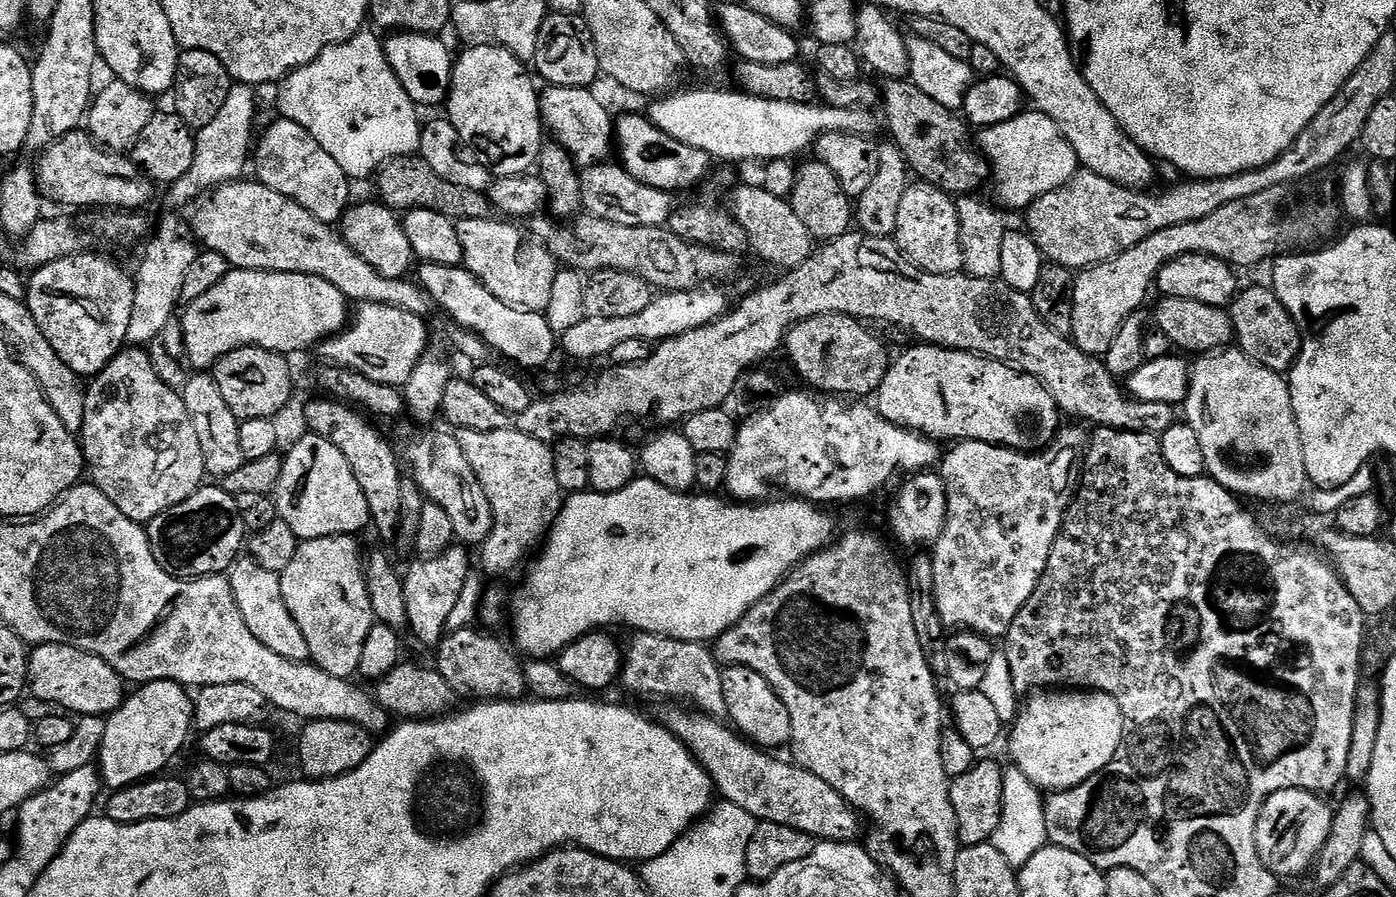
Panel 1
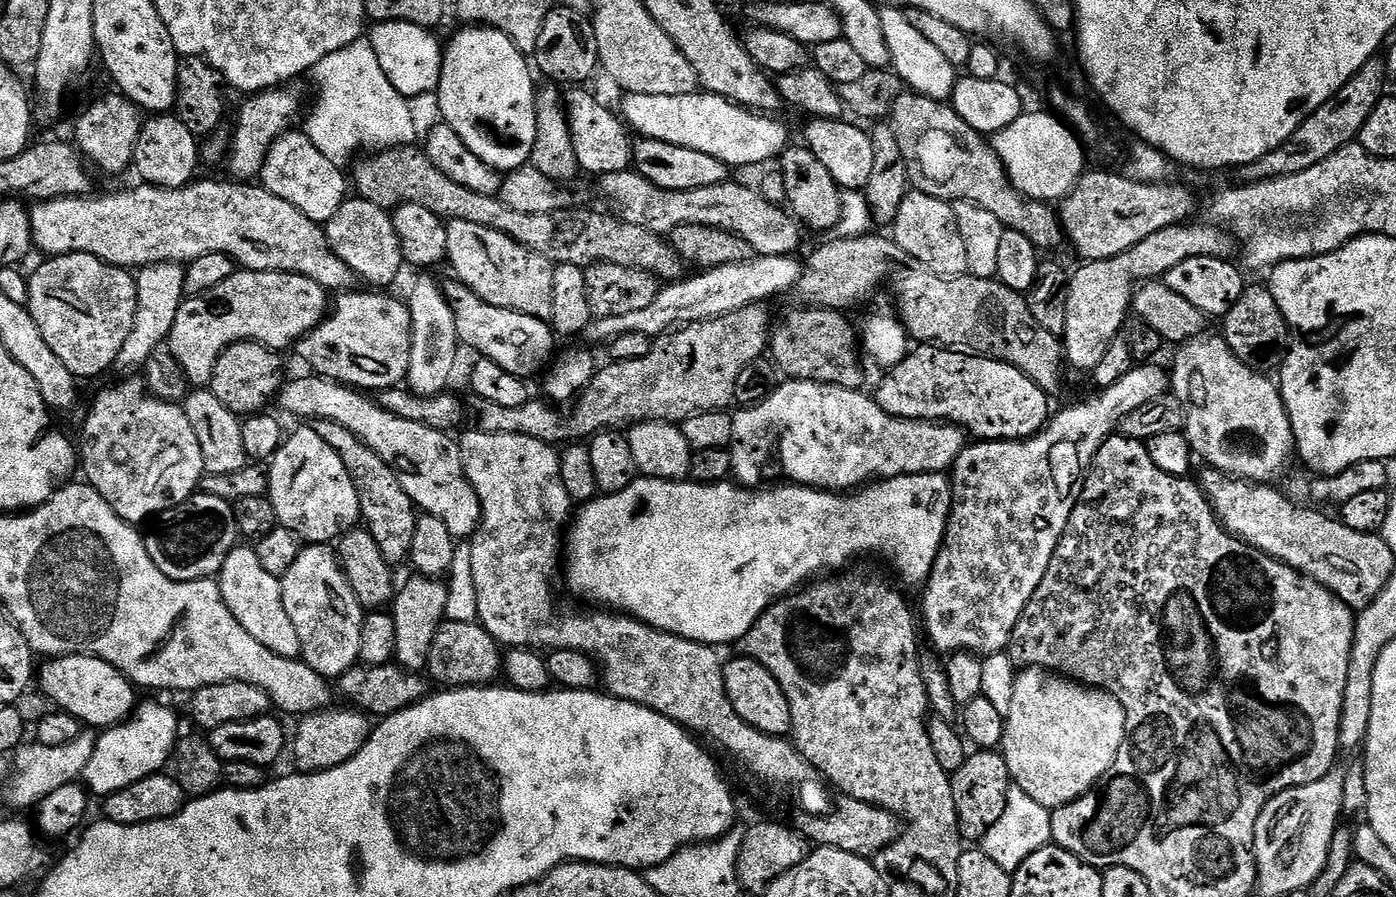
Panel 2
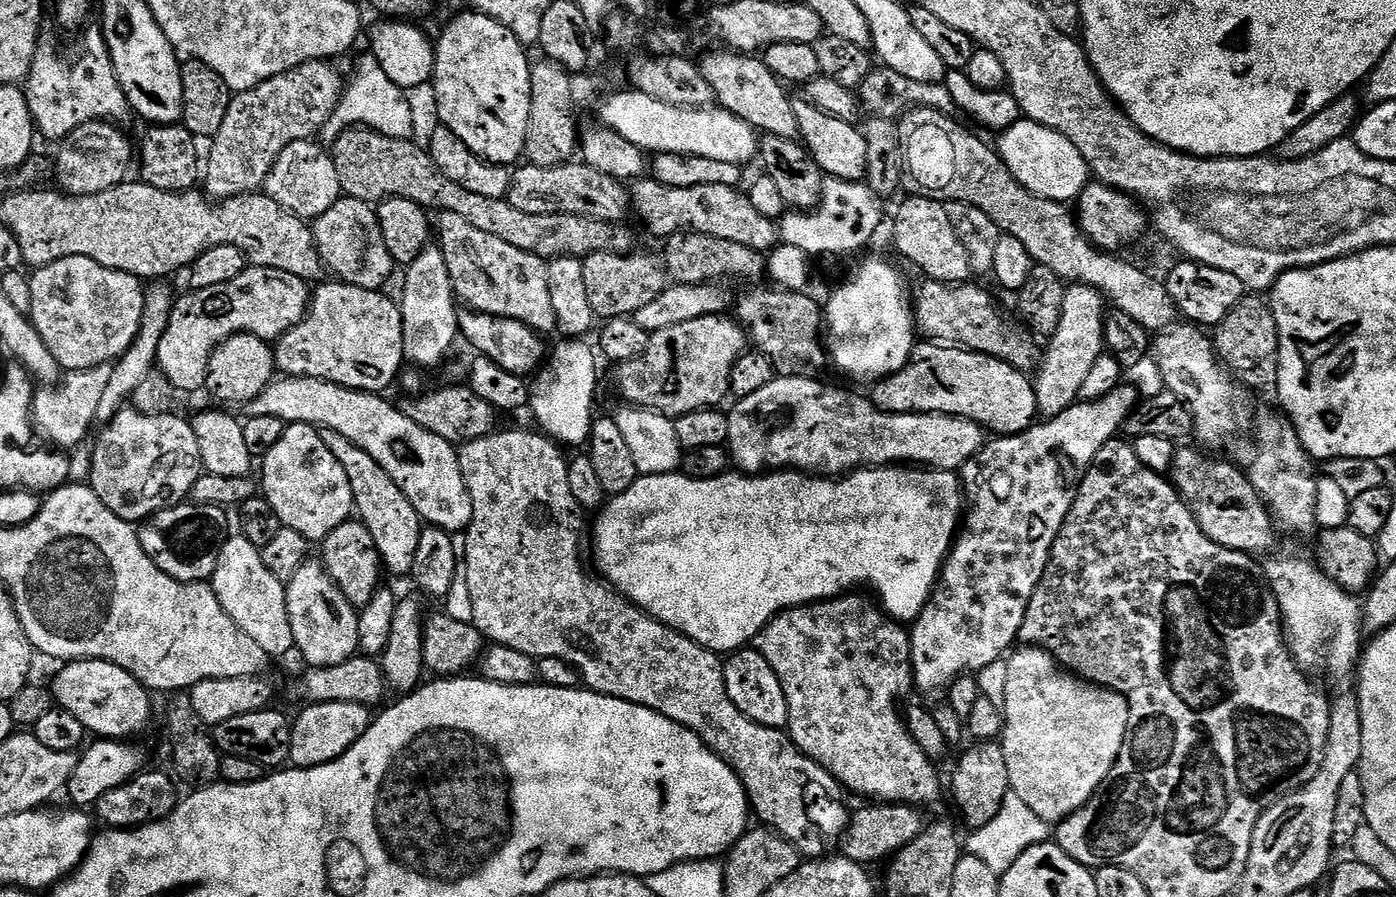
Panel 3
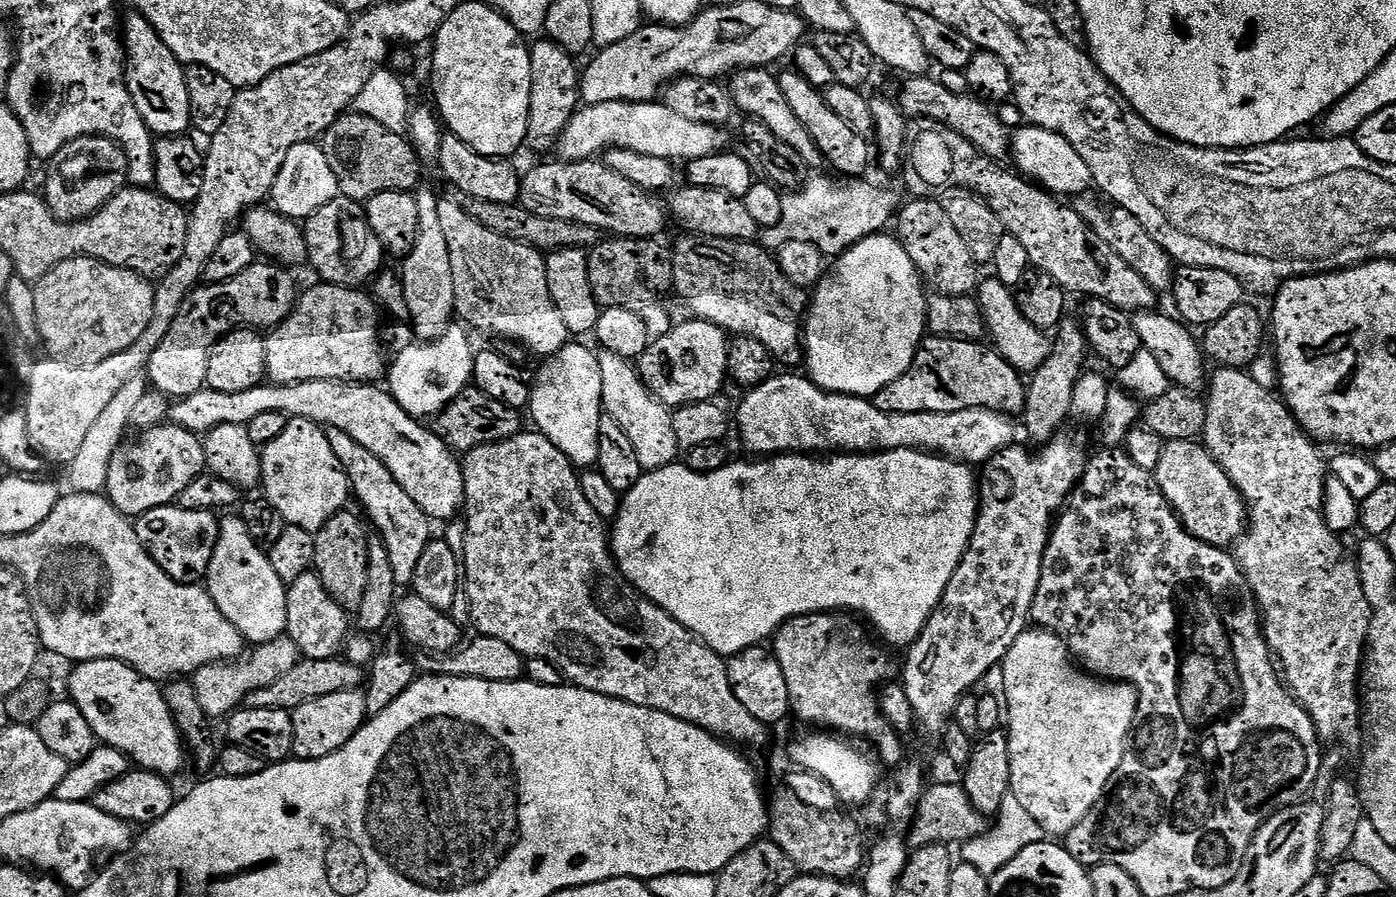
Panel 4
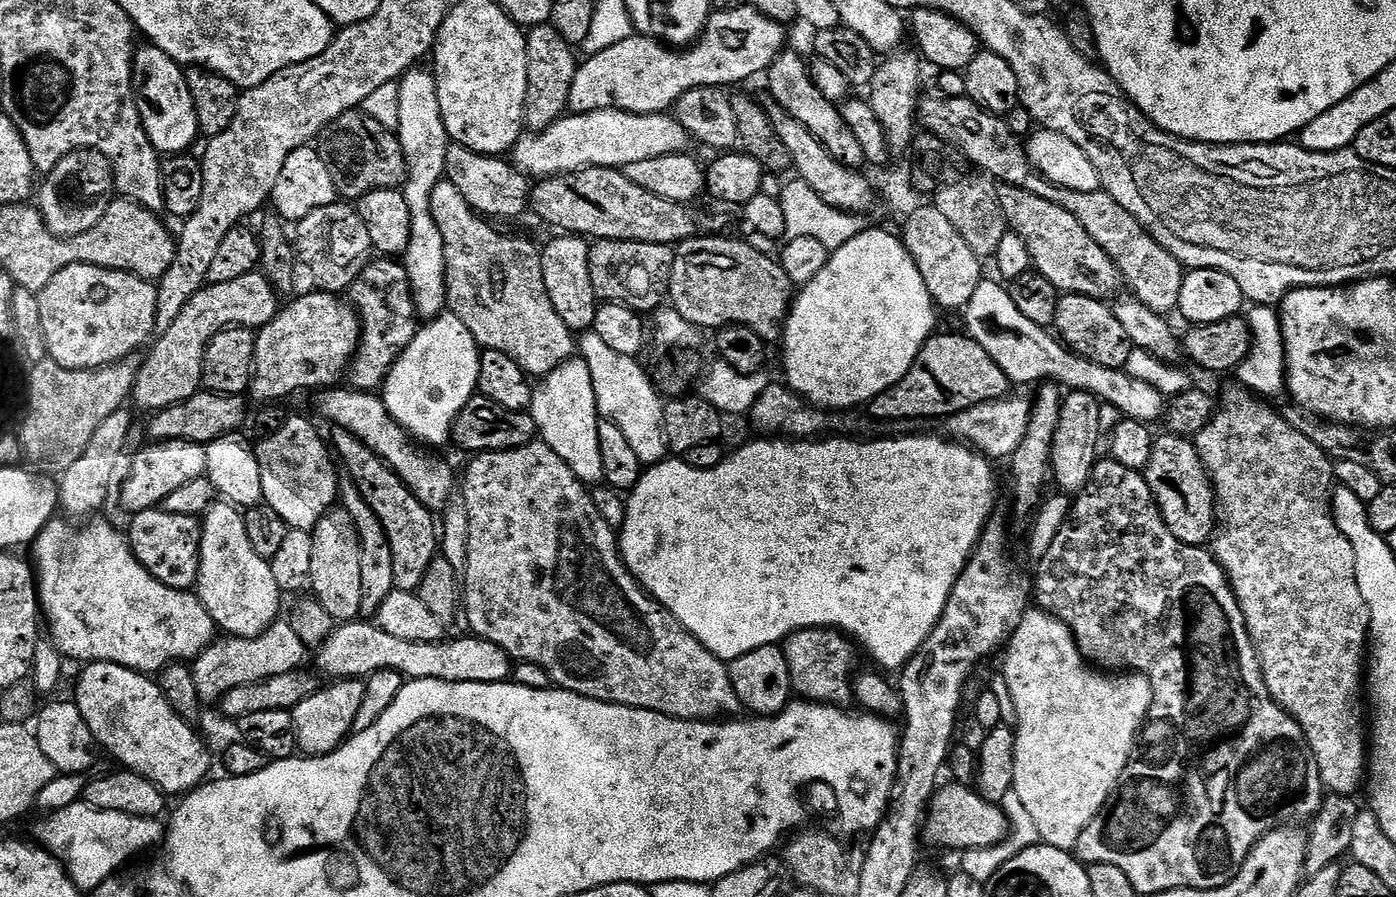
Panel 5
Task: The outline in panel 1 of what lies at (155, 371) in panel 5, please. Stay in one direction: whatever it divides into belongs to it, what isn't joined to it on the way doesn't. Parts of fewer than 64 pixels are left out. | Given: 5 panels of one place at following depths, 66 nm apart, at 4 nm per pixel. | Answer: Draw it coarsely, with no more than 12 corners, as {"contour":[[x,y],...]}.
{"contour":[[229,270],[178,323],[188,361],[315,349],[350,323],[326,278]]}

